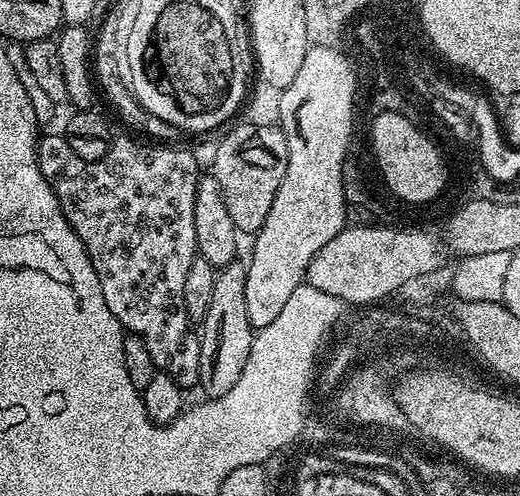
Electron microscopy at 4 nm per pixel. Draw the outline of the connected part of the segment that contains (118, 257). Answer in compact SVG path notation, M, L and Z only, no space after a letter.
M43 133L38 140L38 167L48 180L52 192L56 192L56 200L64 212L70 227L80 236L88 256L92 260L92 268L96 268L96 276L100 276L100 288L104 292L104 300L108 304L112 316L120 320L123 331L126 334L135 334L144 340L144 348L148 348L148 354L152 356L155 367L161 373L172 376L176 380L178 387L183 392L190 392L190 389L199 385L198 377L200 376L200 338L197 333L190 331L191 315L186 313L184 308L184 284L188 281L188 268L192 268L192 260L198 252L198 241L196 240L196 216L194 215L194 205L196 204L196 184L200 177L198 171L198 162L186 150L177 150L174 144L147 144L145 141L133 142L130 138L115 137L110 144L110 151L100 160L95 162L85 162L72 152L72 148L66 143L65 137L61 133L46 134Z

